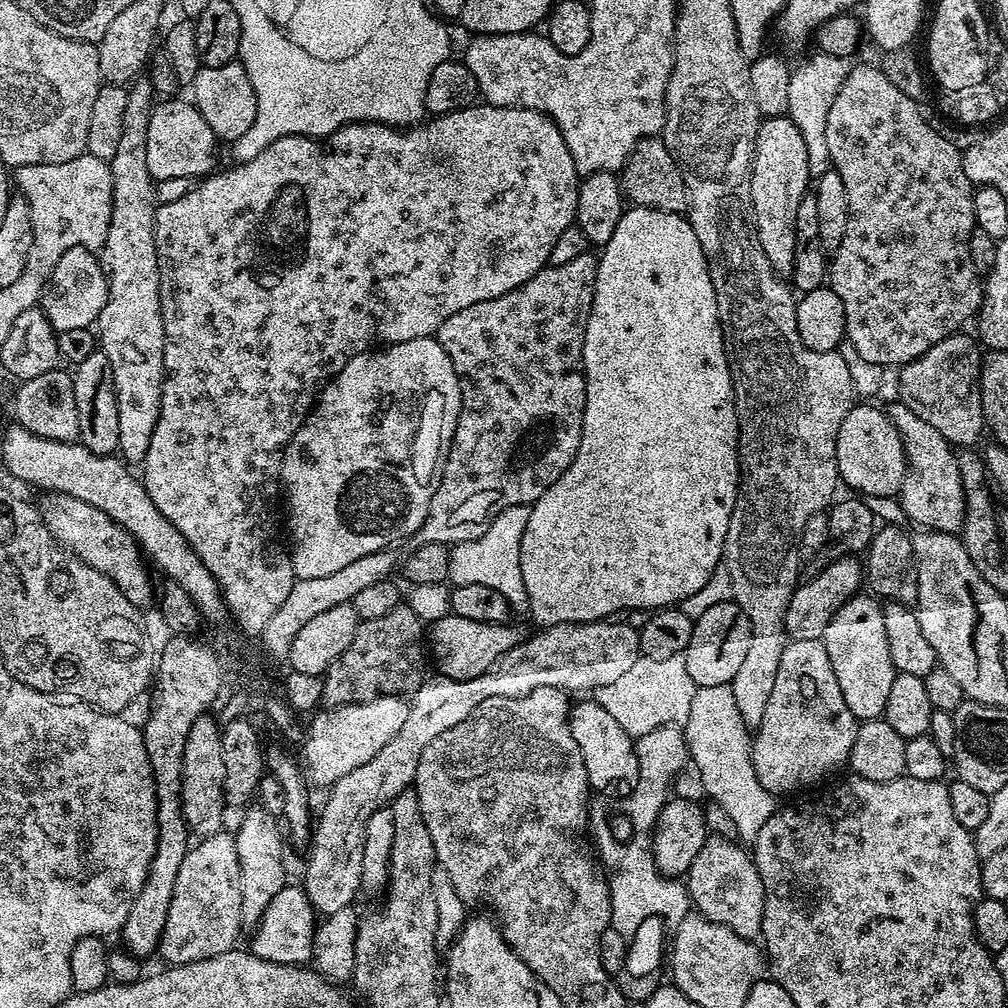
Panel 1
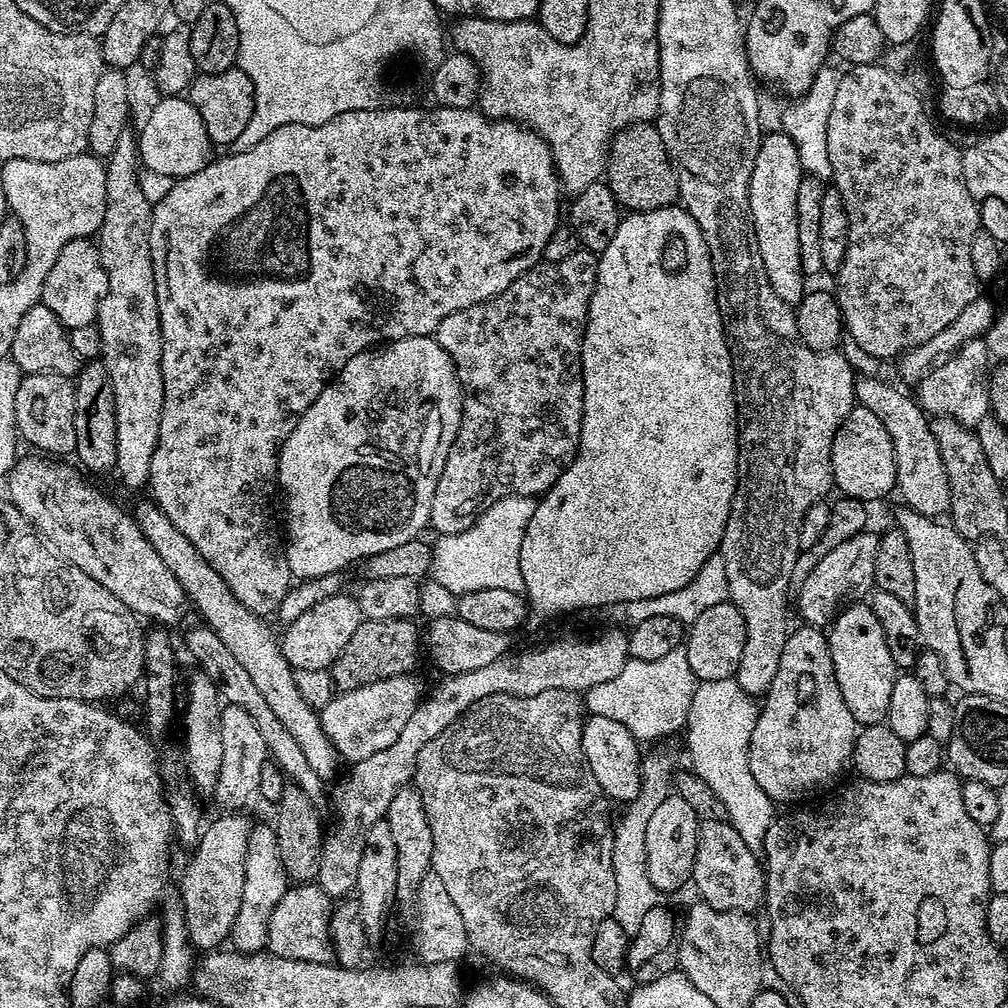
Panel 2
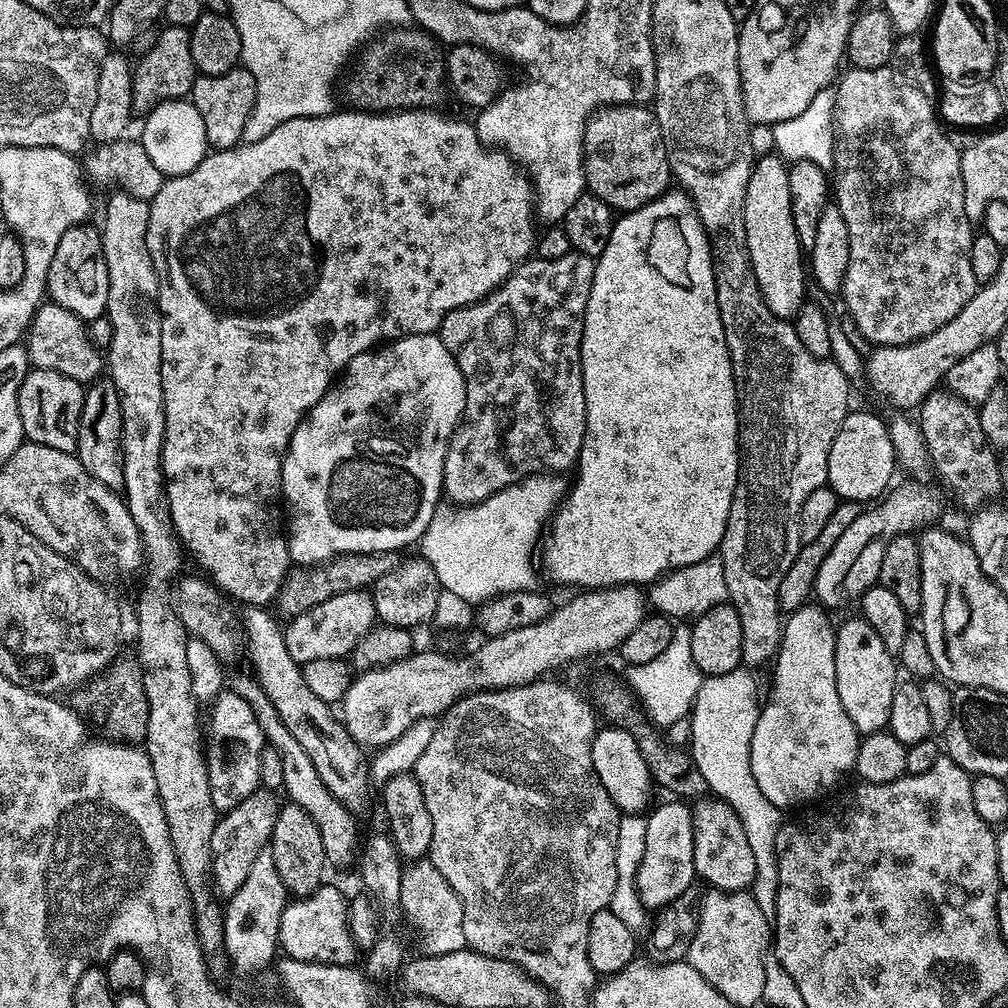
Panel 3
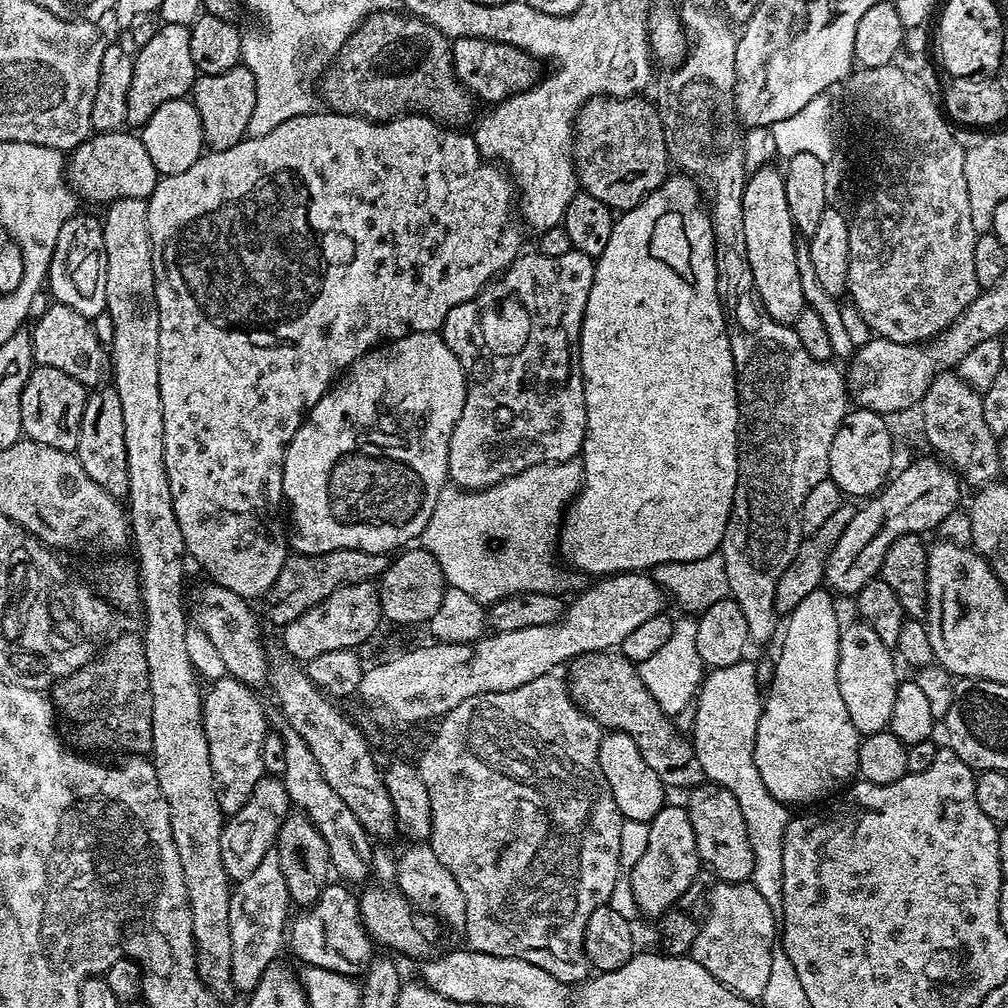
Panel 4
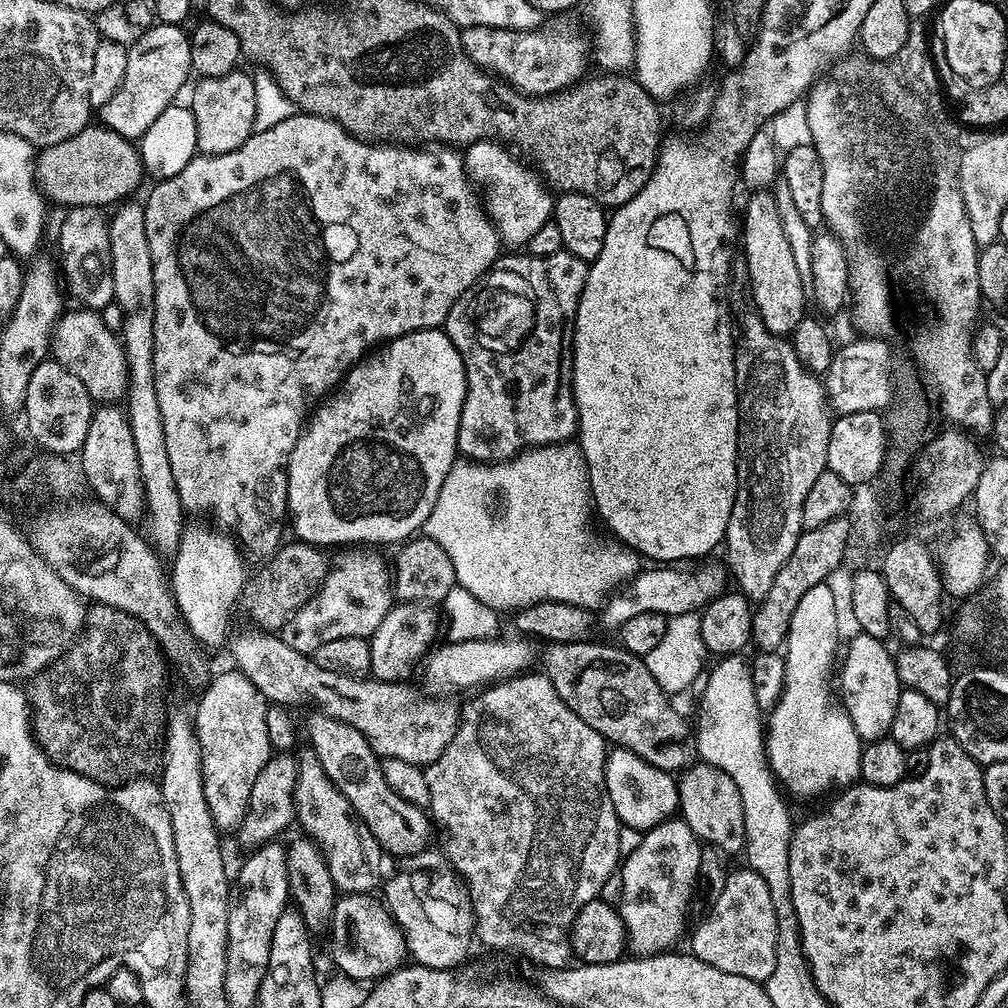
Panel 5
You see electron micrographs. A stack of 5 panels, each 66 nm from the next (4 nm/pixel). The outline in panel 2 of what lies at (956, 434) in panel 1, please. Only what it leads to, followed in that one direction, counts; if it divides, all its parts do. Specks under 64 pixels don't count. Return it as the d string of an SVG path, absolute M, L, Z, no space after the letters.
M981 338L971 340L948 356L936 367L931 368L915 385L914 399L929 417L957 420L967 428L975 429L982 418L990 414L988 407L988 378L990 375L990 357L986 342Z

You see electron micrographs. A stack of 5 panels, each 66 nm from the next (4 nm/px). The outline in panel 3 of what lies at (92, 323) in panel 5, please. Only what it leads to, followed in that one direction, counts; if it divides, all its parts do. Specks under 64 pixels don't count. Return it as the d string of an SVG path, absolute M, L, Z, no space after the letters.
M44 302L36 309L26 333L28 363L32 368L58 370L58 374L66 374L66 378L74 378L81 382L91 382L101 375L106 360L101 349L89 338L85 321L51 302Z

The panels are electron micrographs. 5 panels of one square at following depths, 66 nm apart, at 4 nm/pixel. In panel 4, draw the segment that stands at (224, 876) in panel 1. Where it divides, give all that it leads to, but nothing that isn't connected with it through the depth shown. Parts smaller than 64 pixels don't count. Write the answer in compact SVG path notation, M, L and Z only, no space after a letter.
M267 774L261 776L254 786L254 794L246 798L246 806L227 817L220 832L222 866L229 881L237 882L254 874L258 862L262 862L266 853L273 851L276 835L289 811L290 801L284 789L283 779Z

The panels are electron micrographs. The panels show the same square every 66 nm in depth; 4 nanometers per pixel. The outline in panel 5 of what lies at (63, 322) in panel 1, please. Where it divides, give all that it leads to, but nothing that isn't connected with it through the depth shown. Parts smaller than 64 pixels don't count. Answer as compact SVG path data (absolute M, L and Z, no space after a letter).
M78 206L65 211L60 224L60 264L62 284L77 300L77 305L88 310L101 310L113 303L112 299L112 259L110 258L109 217L104 208Z

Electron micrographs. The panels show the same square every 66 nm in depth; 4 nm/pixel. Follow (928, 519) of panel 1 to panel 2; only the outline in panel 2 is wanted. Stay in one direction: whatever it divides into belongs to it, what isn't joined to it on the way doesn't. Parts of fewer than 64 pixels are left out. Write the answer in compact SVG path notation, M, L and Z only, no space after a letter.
M860 376L856 379L855 384L855 396L857 403L868 410L872 414L877 415L879 420L882 421L882 426L886 426L886 434L890 434L890 442L894 446L894 466L896 467L896 488L898 489L898 493L900 492L900 496L905 505L909 508L913 508L915 512L918 514L922 514L923 516L930 516L933 518L943 517L950 509L950 482L946 478L946 466L942 466L942 453L938 450L938 438L934 438L934 430L932 429L932 420L930 419L927 412L923 412L920 408L920 405L916 403L915 399L908 393L908 395L904 394L902 391L888 385L884 384L880 381L879 377L876 376Z

